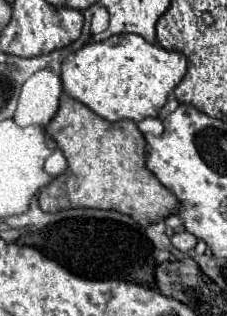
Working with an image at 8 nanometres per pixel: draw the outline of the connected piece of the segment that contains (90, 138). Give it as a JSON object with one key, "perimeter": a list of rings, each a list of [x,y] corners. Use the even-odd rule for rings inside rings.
{"perimeter":[[[63,93],[61,107],[45,131],[65,153],[69,167],[41,191],[39,207],[43,211],[55,213],[71,207],[115,209],[147,227],[181,209],[179,199],[175,195],[171,199],[171,191],[147,169],[147,143],[133,121],[107,121],[81,101]]]}

